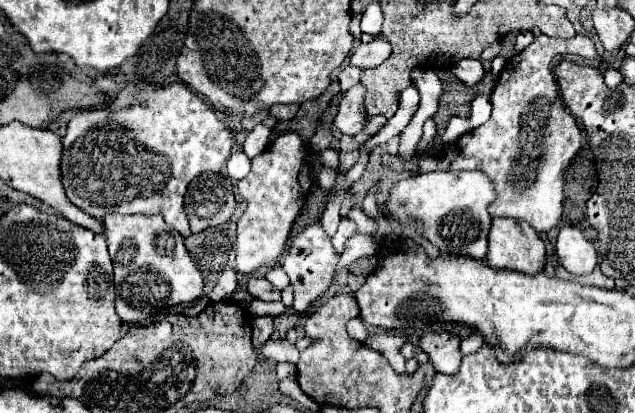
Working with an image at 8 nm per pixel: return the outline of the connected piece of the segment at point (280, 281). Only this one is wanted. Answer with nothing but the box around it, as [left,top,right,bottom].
[265,264,289,290]

